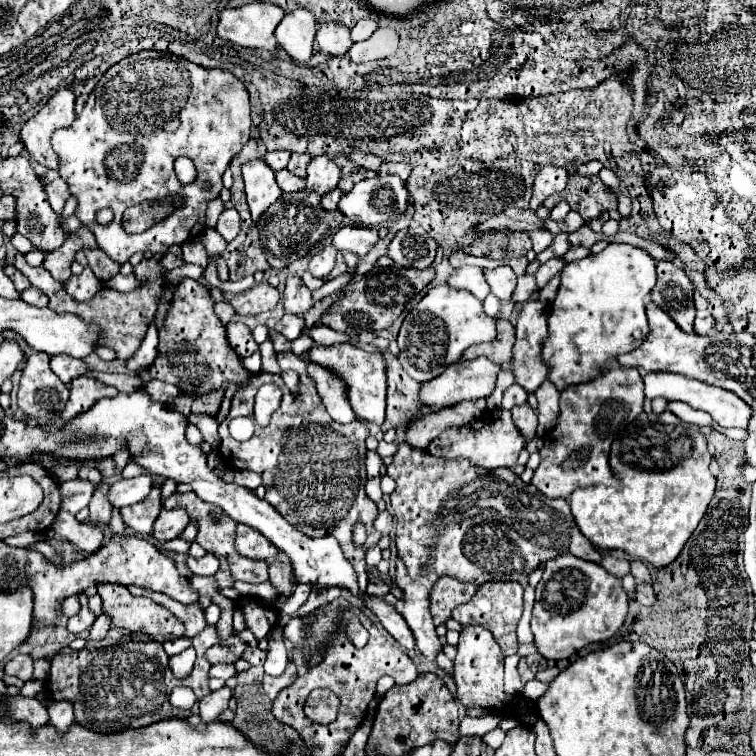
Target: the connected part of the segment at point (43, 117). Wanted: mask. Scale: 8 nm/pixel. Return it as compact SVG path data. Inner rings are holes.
M60 89L48 99L42 111L28 119L20 129L20 141L30 159L48 169L56 169L58 157L50 147L50 135L60 127L68 127L74 119L74 93L70 89Z

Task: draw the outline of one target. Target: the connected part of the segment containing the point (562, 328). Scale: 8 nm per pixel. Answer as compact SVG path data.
M608 245L598 255L588 255L580 261L568 263L560 273L562 283L548 313L548 337L542 347L542 361L548 365L548 379L558 391L572 383L584 383L602 373L602 367L644 343L648 337L648 321L644 313L644 299L656 283L656 261L632 245Z

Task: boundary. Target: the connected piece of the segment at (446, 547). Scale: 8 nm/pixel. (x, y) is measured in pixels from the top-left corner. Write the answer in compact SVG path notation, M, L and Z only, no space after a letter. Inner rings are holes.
M400 443L394 461L388 465L388 475L396 481L396 491L390 495L396 517L396 585L404 593L404 597L396 603L396 609L410 625L416 647L428 661L436 661L438 653L442 651L442 641L436 635L436 627L428 611L428 593L438 577L448 575L476 585L486 581L520 581L520 585L526 587L528 575L538 565L562 553L604 565L616 577L622 577L630 571L628 561L618 561L614 557L608 561L592 543L588 543L588 539L584 539L584 535L580 535L566 499L548 499L534 485L524 483L510 467L482 469L470 465L466 459L440 459L426 451L414 449L416 447L408 447L408 443ZM466 555L476 555L476 563Z

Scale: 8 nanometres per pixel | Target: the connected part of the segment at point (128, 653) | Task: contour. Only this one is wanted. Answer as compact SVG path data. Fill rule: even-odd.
M208 625L198 635L198 661L194 665L192 675L186 681L180 681L172 675L168 667L168 655L156 641L128 641L90 651L72 651L70 647L64 647L52 659L52 671L46 687L52 699L70 699L74 703L76 721L96 733L116 733L128 727L144 727L170 717L186 719L198 713L198 701L210 693L210 661L206 659L206 651L214 643L218 643L218 635L216 629ZM178 685L188 685L194 691L196 705L192 709L176 709L170 705L170 691Z

